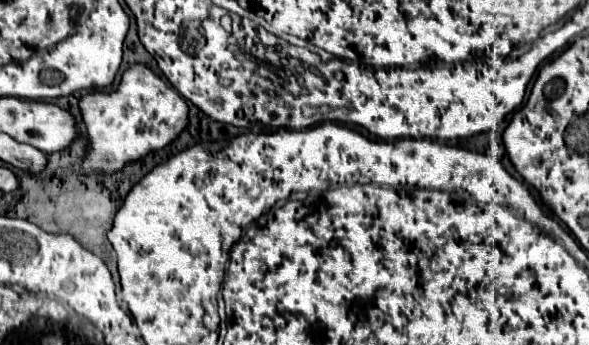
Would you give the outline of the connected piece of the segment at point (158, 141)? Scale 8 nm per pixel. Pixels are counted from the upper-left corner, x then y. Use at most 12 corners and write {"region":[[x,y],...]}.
{"region":[[146,66],[82,96],[84,174],[170,144],[184,98]]}

